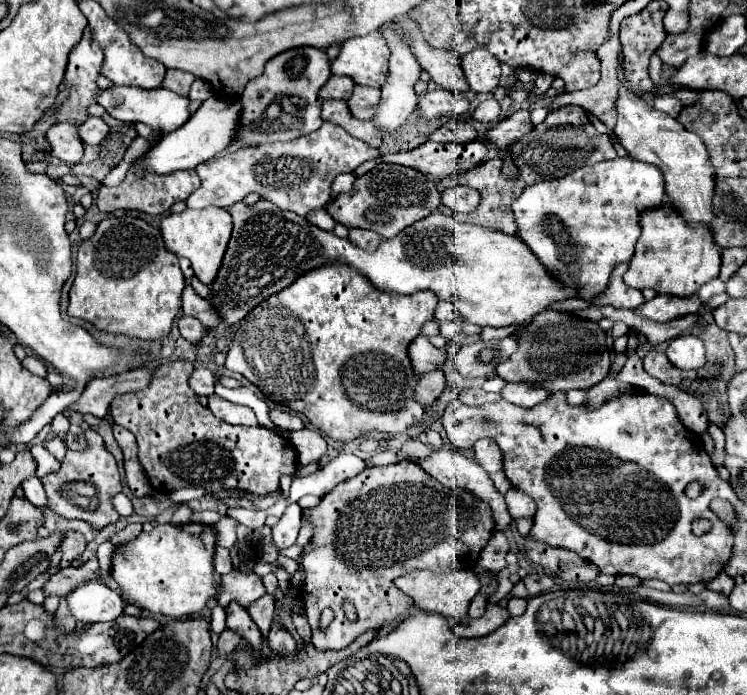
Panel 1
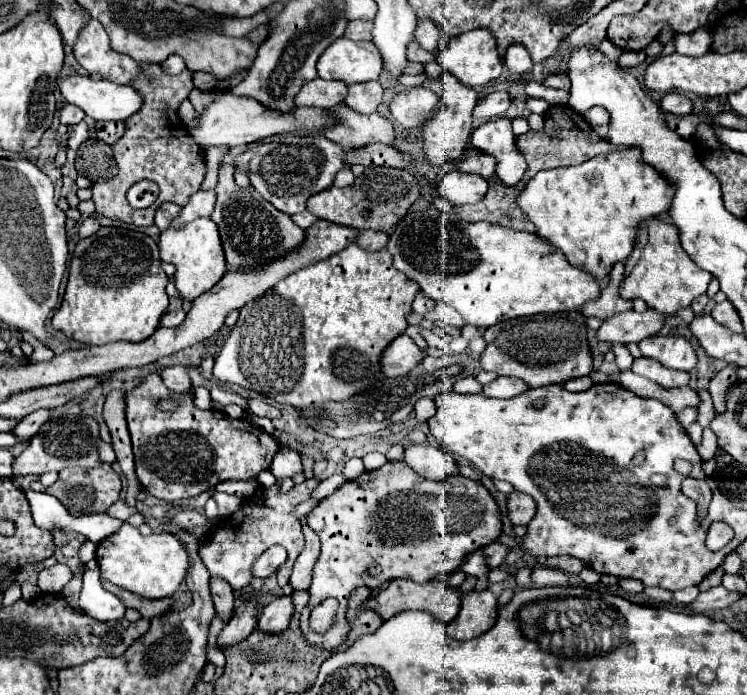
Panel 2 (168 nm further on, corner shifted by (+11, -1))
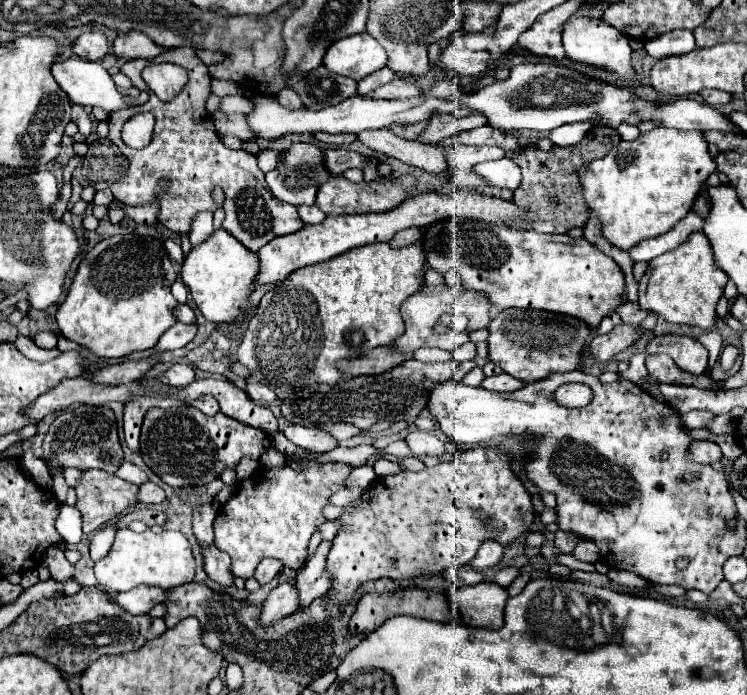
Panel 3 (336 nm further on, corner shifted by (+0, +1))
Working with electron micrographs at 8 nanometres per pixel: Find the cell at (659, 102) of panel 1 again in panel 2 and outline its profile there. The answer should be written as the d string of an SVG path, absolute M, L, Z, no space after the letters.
M665 94L661 100L661 108L669 110L673 114L689 114L693 110L693 102L685 94Z

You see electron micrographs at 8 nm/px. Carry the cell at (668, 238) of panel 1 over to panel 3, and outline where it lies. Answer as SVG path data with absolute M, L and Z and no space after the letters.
M692 232L684 244L648 262L646 276L640 280L640 292L644 300L638 300L640 308L652 310L672 324L690 324L700 328L712 328L716 322L716 302L724 292L728 278L716 264L712 264L712 250L702 232Z

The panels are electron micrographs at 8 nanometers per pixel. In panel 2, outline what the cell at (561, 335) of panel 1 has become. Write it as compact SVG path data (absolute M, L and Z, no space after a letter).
M579 312L533 314L497 322L497 326L491 326L483 332L483 338L487 346L479 358L481 368L499 376L521 378L529 388L563 384L571 378L593 372L593 358L587 344L587 324L585 316Z

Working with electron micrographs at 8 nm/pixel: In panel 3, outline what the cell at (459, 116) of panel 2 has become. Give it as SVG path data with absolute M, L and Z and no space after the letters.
M438 144L446 156L448 172L452 176L452 184L460 190L478 190L486 184L472 174L472 166L484 160L498 160L506 156L506 152L498 146L489 146L489 149L476 146L442 146Z

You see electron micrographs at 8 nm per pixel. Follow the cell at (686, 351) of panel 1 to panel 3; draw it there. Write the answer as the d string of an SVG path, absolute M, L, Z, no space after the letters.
M668 334L656 336L646 346L648 354L668 354L682 370L692 374L704 374L708 366L708 350L694 338Z

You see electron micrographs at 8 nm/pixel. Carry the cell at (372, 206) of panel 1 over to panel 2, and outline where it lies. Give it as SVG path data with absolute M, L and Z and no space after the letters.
M367 168L363 176L355 180L355 184L347 188L335 188L323 190L321 194L309 198L307 210L315 214L317 218L351 226L357 230L391 230L411 208L411 204L419 198L419 188L407 170L399 168Z

